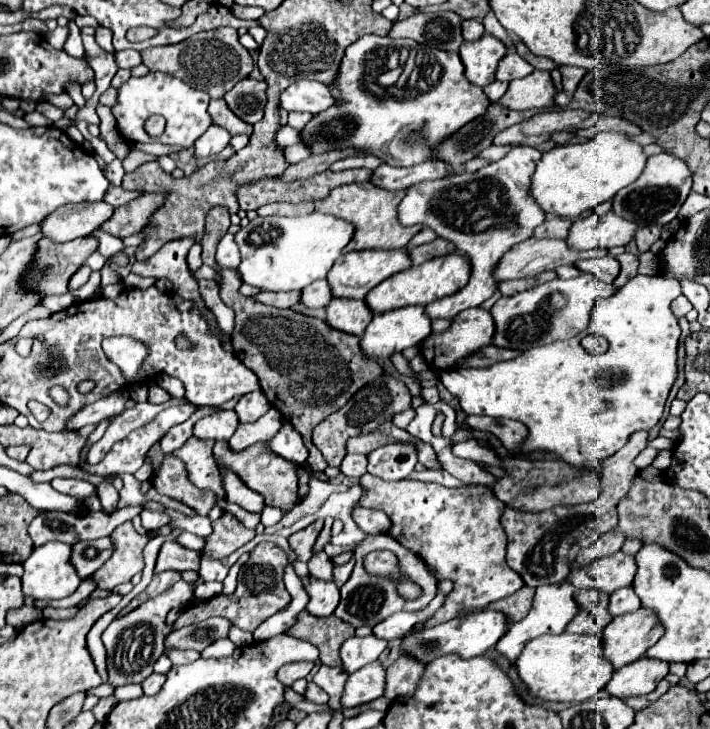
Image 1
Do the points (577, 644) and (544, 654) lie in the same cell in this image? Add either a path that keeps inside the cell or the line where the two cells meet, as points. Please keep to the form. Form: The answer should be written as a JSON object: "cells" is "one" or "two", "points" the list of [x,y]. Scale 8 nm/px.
{"cells":"one","points":[[560,656]]}

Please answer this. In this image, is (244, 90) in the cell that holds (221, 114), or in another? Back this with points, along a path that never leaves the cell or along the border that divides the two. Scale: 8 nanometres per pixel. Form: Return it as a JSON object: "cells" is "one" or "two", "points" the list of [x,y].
{"cells":"two","points":[[225,98],[229,109],[239,119],[253,125]]}

